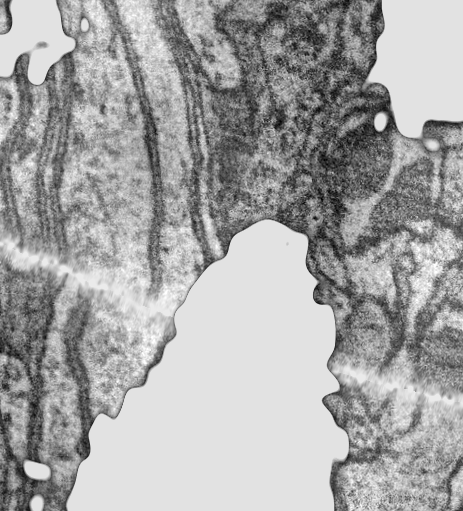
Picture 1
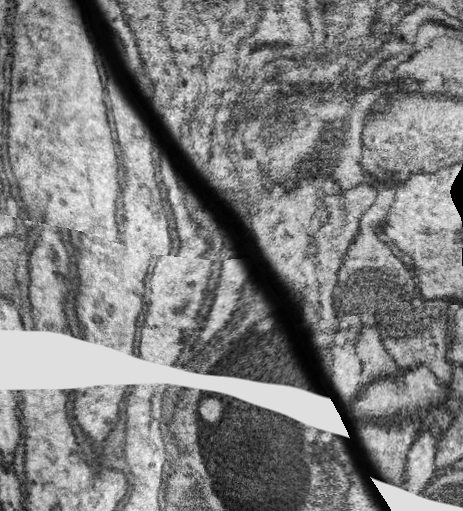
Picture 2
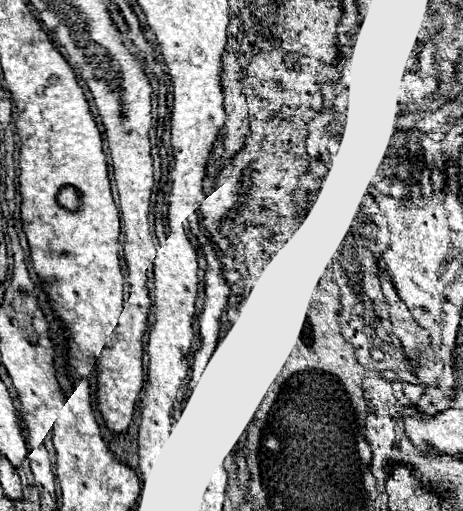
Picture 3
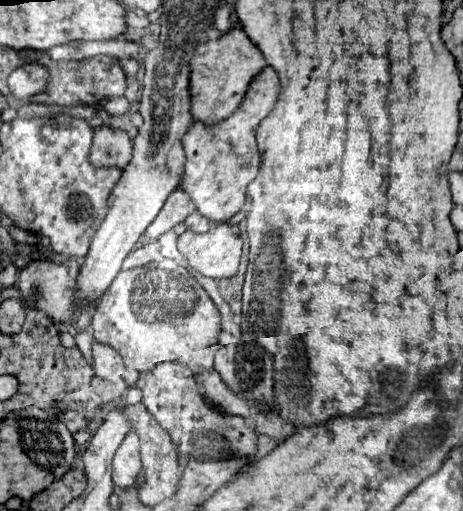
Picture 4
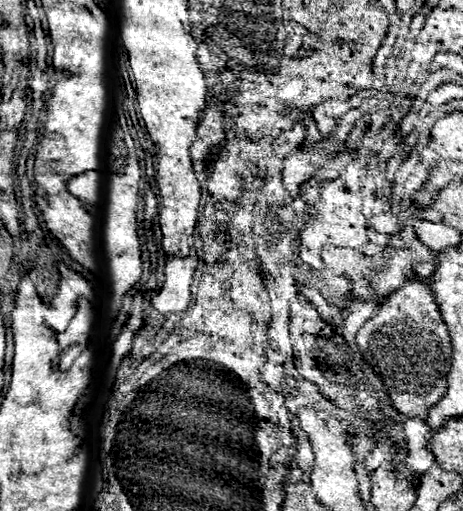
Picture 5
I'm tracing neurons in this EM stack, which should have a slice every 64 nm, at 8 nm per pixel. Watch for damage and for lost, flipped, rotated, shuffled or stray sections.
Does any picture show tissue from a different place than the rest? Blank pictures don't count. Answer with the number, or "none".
4

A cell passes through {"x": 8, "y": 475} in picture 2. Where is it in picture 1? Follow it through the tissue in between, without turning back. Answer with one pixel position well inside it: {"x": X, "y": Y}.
{"x": 15, "y": 483}

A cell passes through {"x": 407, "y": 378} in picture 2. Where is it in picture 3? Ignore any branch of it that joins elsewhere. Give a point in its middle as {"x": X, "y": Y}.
{"x": 453, "y": 430}

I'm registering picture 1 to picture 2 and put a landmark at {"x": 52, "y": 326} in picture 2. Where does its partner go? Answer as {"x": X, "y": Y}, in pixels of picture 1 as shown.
{"x": 57, "y": 364}

